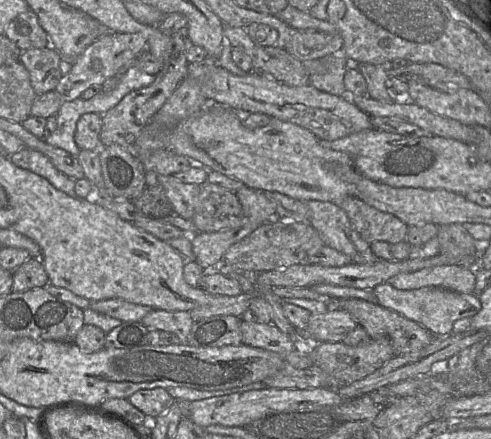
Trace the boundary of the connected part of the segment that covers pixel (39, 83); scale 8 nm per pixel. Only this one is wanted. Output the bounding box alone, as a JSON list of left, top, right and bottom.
[19,45,62,95]

